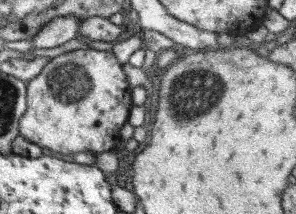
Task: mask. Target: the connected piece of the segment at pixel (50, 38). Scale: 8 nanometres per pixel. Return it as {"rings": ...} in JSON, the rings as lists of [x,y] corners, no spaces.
{"rings":[[[76,16],[52,18],[29,38],[34,48],[54,48],[78,35],[80,20]]]}

